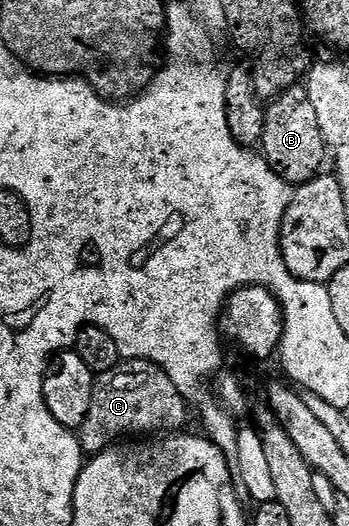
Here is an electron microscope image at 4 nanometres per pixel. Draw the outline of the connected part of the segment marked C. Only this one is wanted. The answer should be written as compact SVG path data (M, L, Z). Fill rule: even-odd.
M125 360L93 380L90 411L78 430L80 446L84 448L85 454L95 455L133 435L171 435L185 428L184 420L188 417L188 409L190 410L189 402L185 401L178 387L174 387L174 383L170 383L170 379L154 363Z

